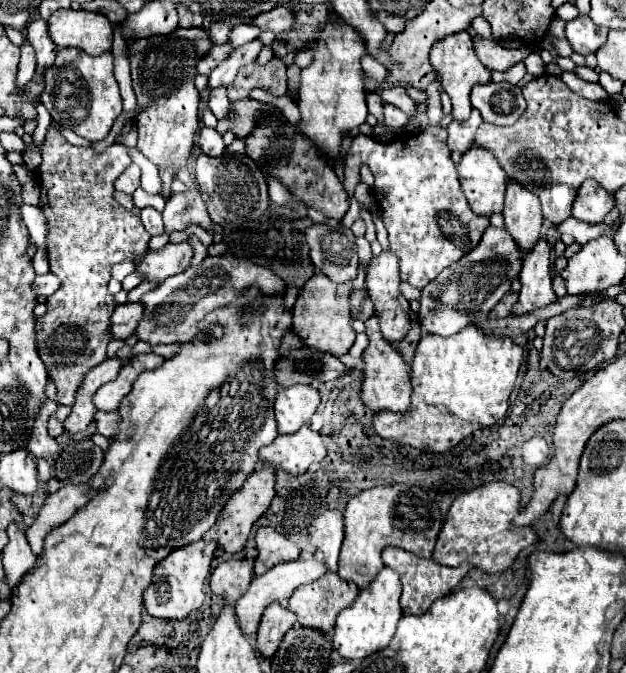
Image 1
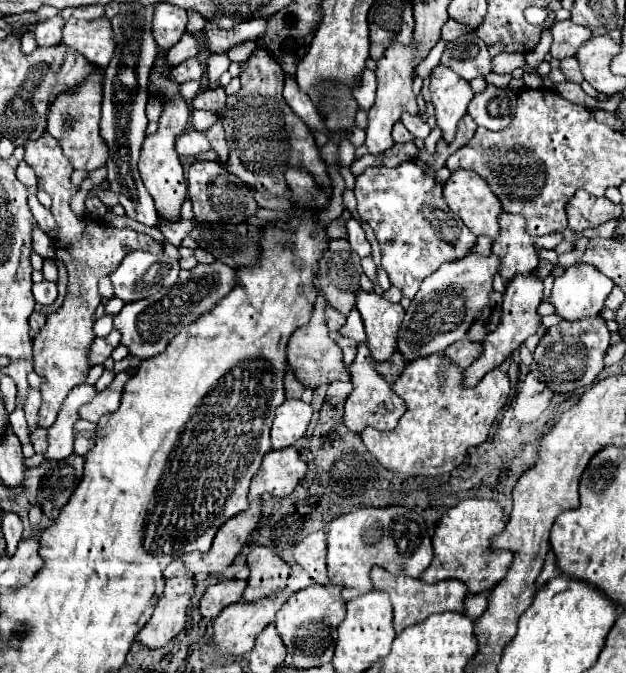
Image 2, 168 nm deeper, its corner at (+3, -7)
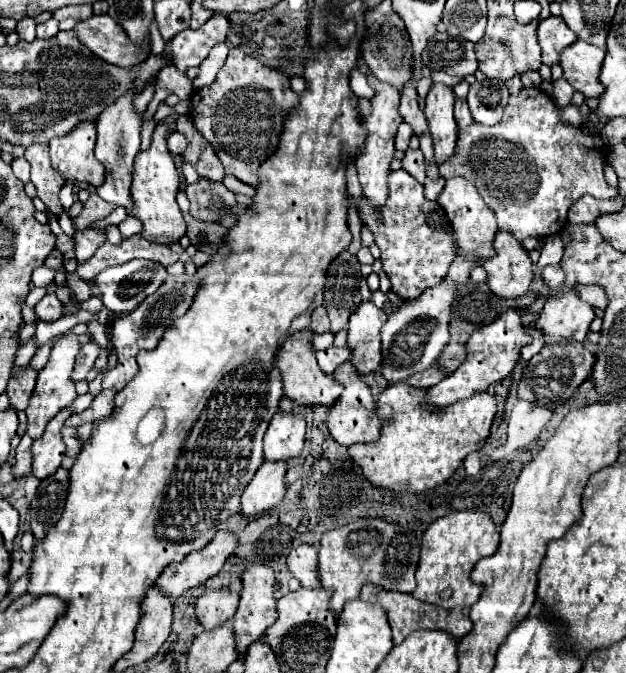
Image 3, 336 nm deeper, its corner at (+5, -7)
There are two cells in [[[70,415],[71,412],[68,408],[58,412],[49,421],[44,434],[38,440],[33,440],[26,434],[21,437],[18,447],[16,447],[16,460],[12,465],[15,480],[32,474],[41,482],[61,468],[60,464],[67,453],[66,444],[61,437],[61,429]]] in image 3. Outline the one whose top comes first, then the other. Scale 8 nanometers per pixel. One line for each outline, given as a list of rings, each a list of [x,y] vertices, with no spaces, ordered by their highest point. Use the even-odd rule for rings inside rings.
[[[64,408],[49,421],[48,426],[38,440],[33,440],[31,474],[37,477],[40,482],[54,475],[54,472],[61,468],[62,459],[66,456],[67,447],[61,437],[61,429],[65,421],[70,417],[71,412]]]
[[[25,434],[21,437],[18,447],[16,447],[16,460],[12,465],[12,474],[14,474],[15,480],[31,474],[32,452],[30,448],[32,448],[32,442],[33,439]]]

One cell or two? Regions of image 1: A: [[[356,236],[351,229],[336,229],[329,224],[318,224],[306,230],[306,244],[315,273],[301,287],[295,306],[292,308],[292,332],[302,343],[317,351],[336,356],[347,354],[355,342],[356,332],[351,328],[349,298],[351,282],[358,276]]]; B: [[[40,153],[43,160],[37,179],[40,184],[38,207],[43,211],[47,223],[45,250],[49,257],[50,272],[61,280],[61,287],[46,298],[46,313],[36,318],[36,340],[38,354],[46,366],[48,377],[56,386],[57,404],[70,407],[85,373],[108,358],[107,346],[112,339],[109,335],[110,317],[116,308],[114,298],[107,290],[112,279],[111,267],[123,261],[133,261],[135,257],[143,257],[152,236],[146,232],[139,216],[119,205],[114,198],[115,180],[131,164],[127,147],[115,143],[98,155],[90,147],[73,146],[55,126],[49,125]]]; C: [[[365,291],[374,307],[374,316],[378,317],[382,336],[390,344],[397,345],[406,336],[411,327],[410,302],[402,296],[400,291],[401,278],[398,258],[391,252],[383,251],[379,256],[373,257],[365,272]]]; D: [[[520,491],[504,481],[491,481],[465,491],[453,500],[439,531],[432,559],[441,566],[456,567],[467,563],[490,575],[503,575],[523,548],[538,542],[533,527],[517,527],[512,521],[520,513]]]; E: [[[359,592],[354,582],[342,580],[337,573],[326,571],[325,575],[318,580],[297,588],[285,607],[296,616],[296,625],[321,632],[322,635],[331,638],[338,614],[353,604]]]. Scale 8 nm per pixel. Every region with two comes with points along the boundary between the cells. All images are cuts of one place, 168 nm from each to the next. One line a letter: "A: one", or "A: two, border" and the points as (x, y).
A: two, border (315, 272), (324, 273), (337, 283), (350, 283)
B: one
C: one
D: one
E: one

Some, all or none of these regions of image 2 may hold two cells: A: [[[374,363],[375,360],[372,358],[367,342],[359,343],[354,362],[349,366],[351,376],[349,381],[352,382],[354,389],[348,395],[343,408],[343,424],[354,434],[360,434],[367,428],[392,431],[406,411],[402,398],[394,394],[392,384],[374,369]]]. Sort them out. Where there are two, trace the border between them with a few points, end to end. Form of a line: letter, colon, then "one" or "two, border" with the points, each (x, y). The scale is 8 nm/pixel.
A: one

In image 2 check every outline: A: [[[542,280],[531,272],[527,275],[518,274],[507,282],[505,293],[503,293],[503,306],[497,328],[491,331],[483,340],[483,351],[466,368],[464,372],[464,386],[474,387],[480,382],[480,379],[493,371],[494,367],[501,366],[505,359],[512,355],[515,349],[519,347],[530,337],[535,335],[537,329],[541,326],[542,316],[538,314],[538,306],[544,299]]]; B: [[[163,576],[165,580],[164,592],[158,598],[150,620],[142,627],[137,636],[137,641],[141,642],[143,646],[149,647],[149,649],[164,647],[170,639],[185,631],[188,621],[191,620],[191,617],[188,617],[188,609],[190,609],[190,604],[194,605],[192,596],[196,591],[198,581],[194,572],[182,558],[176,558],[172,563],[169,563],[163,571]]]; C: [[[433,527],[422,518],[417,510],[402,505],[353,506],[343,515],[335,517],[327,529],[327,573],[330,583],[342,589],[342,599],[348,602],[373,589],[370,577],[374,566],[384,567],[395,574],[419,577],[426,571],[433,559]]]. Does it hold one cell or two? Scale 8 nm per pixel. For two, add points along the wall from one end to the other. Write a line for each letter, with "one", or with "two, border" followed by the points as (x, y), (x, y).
A: one
B: one
C: one

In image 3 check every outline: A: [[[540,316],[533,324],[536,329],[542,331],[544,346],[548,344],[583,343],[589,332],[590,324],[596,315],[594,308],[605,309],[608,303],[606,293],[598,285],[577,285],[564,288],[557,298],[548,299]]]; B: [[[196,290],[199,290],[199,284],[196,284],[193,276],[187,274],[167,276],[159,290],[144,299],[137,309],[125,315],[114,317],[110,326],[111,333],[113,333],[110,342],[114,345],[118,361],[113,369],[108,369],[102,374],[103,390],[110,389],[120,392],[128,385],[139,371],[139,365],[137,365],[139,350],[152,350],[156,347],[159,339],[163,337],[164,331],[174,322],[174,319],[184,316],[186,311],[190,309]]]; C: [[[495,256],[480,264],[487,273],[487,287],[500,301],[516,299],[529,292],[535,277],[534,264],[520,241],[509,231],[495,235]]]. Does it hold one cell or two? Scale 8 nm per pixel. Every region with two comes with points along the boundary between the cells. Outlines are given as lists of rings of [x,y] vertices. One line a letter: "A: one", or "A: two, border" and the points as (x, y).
A: two, border (575, 286), (574, 290), (577, 295), (594, 307)
B: one
C: one

